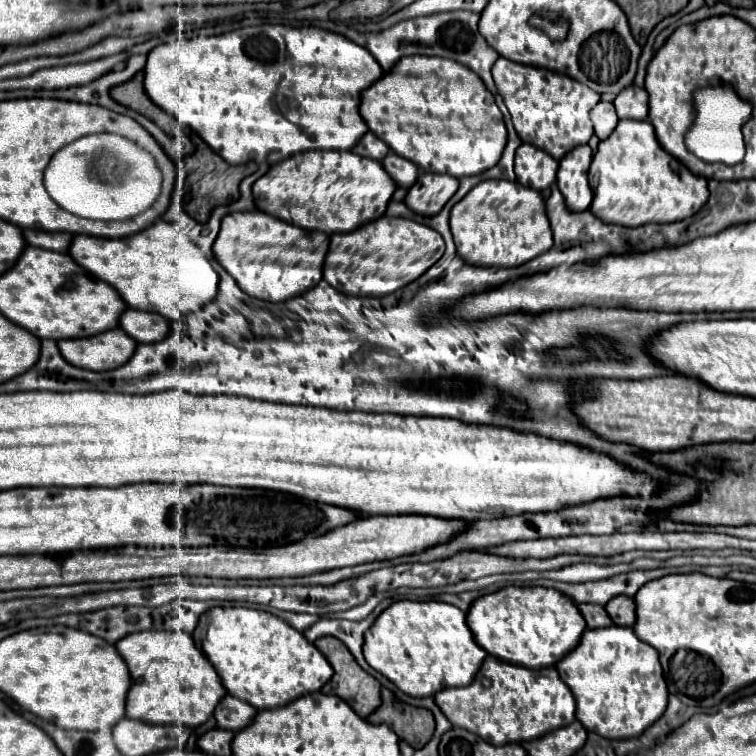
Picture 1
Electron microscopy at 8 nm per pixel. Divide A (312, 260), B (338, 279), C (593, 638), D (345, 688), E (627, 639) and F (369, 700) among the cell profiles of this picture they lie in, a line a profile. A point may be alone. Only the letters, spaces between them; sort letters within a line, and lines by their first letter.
A
B
C E
D F

